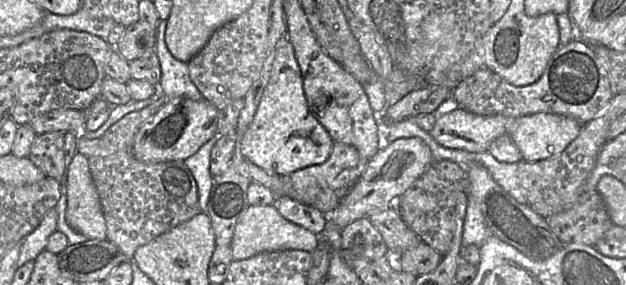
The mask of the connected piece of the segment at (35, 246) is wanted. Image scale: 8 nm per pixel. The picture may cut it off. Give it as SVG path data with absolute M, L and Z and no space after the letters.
M56 208L50 209L35 230L23 239L17 261L18 268L35 260L46 249L49 236L57 230L57 219Z

